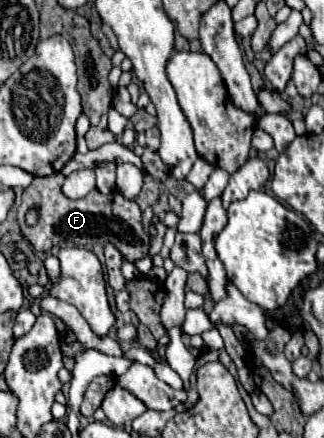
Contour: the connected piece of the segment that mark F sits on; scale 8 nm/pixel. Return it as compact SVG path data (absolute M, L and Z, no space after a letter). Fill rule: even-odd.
M61 172L47 177L35 177L33 182L25 188L21 196L21 206L17 210L17 222L21 234L33 244L37 254L49 254L55 246L79 246L89 248L93 244L113 244L125 260L133 262L143 258L149 252L151 238L141 222L141 208L135 200L127 200L119 190L105 196L99 190L93 190L81 200L69 200L61 194L61 186L65 176ZM29 208L39 210L39 222L29 228L25 224L25 212Z

